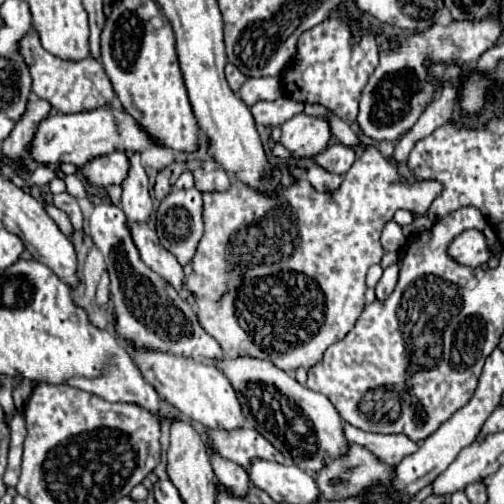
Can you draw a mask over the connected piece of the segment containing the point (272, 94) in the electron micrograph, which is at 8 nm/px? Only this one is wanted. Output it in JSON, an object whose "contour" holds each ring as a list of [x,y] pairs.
{"contour":[[[247,78],[239,90],[241,100],[247,106],[253,106],[259,100],[277,100],[281,96],[279,78]]]}

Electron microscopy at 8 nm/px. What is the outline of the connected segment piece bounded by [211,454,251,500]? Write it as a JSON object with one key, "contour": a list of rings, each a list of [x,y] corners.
{"contour":[[[217,454],[211,456],[211,464],[213,464],[213,472],[215,472],[217,480],[221,484],[225,484],[235,498],[243,500],[247,496],[247,488],[251,488],[251,480],[247,480],[247,472],[233,462],[223,460]]]}

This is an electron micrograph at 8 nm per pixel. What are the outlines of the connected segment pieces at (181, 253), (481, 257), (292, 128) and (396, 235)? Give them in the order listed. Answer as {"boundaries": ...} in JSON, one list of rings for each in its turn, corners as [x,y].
{"boundaries":[[[[195,188],[189,190],[173,190],[167,198],[163,198],[159,210],[157,210],[157,234],[159,242],[167,252],[171,252],[181,266],[189,264],[195,248],[203,236],[203,220],[201,220],[201,192]]],[[[467,230],[459,234],[449,246],[449,254],[457,262],[471,266],[471,268],[479,268],[487,264],[499,252],[503,252],[501,240],[495,242],[495,248],[487,248],[487,238],[483,236],[481,230]]],[[[305,112],[281,124],[281,144],[293,152],[293,158],[311,158],[327,148],[331,140],[329,120]]],[[[393,220],[387,222],[387,226],[383,228],[383,234],[381,234],[381,246],[389,252],[399,252],[403,246],[405,246],[405,234],[401,230],[399,224],[395,224]]]]}

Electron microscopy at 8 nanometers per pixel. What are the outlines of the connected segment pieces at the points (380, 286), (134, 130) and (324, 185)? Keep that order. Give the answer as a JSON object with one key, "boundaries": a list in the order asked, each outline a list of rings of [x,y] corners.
{"boundaries":[[[[393,264],[393,266],[385,268],[381,280],[375,286],[375,294],[377,294],[379,300],[385,300],[393,292],[393,288],[397,284],[397,274],[399,274],[399,264]]],[[[103,106],[91,112],[79,112],[79,114],[53,114],[47,116],[31,144],[29,144],[29,158],[45,164],[45,166],[59,166],[63,162],[71,162],[77,166],[83,166],[85,162],[109,154],[113,150],[123,152],[143,152],[145,148],[153,146],[155,142],[141,130],[141,126],[119,106]]],[[[313,164],[313,166],[307,170],[307,180],[309,180],[311,186],[313,186],[315,190],[319,190],[319,192],[323,192],[323,190],[333,192],[333,190],[339,188],[339,184],[341,184],[343,178],[341,178],[339,174],[335,174],[335,172],[325,170],[325,168],[319,166],[319,164]]]]}

